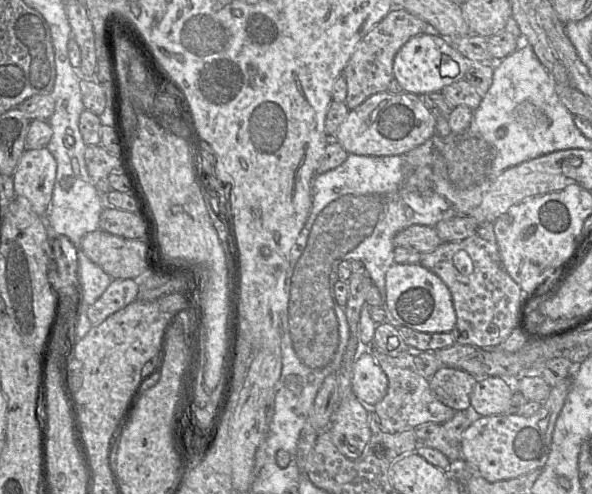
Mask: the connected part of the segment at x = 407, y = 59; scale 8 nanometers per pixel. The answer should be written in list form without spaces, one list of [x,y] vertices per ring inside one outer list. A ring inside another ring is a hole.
[[[425,32],[411,38],[394,58],[394,78],[405,92],[415,95],[442,92],[453,83],[465,79],[469,61],[446,38],[438,33]]]

